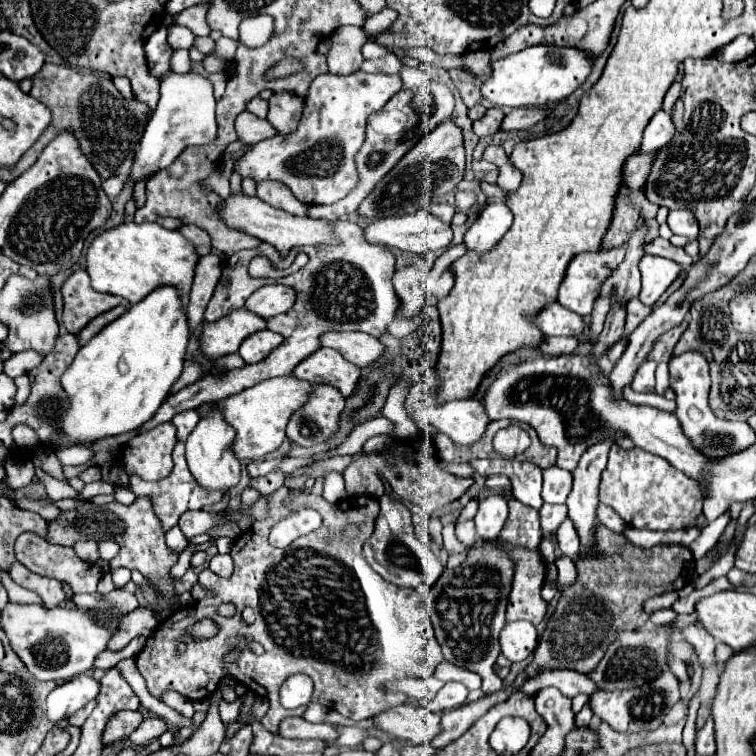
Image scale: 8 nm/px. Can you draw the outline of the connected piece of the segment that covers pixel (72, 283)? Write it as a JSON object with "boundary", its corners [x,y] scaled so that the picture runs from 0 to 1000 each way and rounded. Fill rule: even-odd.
{"boundary":[[[104,356],[89,366],[89,372],[81,380],[83,388],[83,427],[91,440],[104,440],[120,422],[128,417],[155,406],[155,403],[168,403],[171,401],[160,393],[144,390],[144,388],[128,388],[120,374],[118,364],[112,356]]]}

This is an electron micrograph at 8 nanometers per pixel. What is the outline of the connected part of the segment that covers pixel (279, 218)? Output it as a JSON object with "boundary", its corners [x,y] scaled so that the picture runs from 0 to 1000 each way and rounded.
{"boundary":[[[306,255],[300,263],[295,263],[290,269],[290,274],[287,274],[287,284],[300,300],[324,306],[324,308],[329,308],[335,313],[343,313],[345,319],[353,319],[353,321],[364,324],[372,335],[380,335],[385,327],[396,327],[396,324],[443,321],[440,303],[438,303],[435,292],[411,290],[411,287],[390,287],[390,284],[382,284],[382,282],[377,282],[372,276],[356,274],[343,261],[327,261],[321,255],[316,255],[316,258]]]}

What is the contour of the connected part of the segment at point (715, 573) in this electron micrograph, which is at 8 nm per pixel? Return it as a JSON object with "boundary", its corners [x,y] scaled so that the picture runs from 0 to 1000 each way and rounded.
{"boundary":[[[970,713],[967,717],[967,724],[964,724],[964,728],[933,761],[927,761],[925,763],[925,776],[933,776],[940,766],[946,766],[946,763],[954,763],[954,761],[962,761],[970,750],[972,750],[972,724],[974,721],[974,713]]]}

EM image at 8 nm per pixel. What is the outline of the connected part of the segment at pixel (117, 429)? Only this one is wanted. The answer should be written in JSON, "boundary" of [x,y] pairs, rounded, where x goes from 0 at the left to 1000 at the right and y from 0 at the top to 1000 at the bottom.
{"boundary":[[[213,377],[104,462],[81,499],[94,536],[78,567],[94,583],[123,586],[142,575],[168,573],[205,549],[242,491],[250,456],[245,406],[247,390],[237,390],[226,377]]]}

